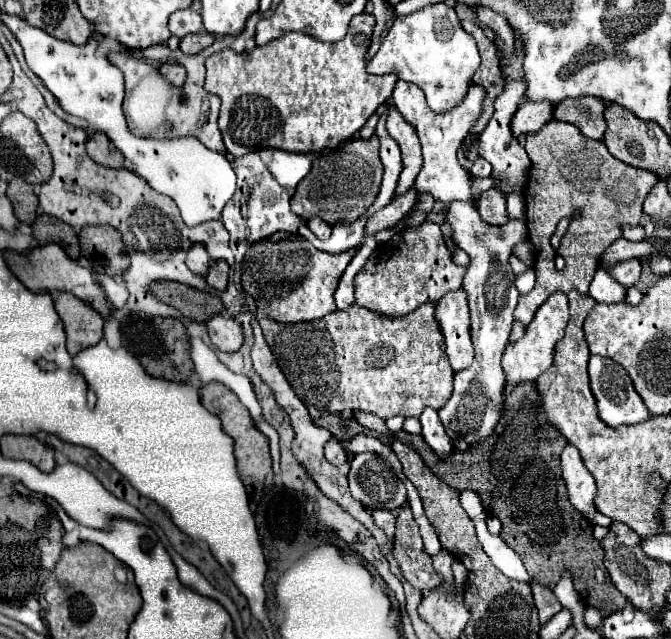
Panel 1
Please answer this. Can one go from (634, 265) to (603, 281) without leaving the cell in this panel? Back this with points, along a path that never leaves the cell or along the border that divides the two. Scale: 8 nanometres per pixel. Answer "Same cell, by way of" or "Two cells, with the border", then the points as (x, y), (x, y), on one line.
Two cells, with the border (608, 269), (608, 273), (620, 285), (626, 287), (627, 290)

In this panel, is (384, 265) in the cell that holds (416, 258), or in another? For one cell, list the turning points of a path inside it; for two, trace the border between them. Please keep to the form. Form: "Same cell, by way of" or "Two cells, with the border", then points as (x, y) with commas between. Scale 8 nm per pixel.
Same cell, by way of (384, 257)

